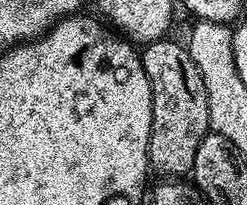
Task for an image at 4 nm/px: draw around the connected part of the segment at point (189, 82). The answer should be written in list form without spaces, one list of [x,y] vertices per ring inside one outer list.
[[[161,38],[143,45],[144,69],[150,78],[152,91],[152,129],[148,143],[148,162],[153,169],[169,172],[172,178],[184,178],[191,173],[194,158],[202,138],[209,133],[207,94],[202,74],[187,47],[176,40]]]

